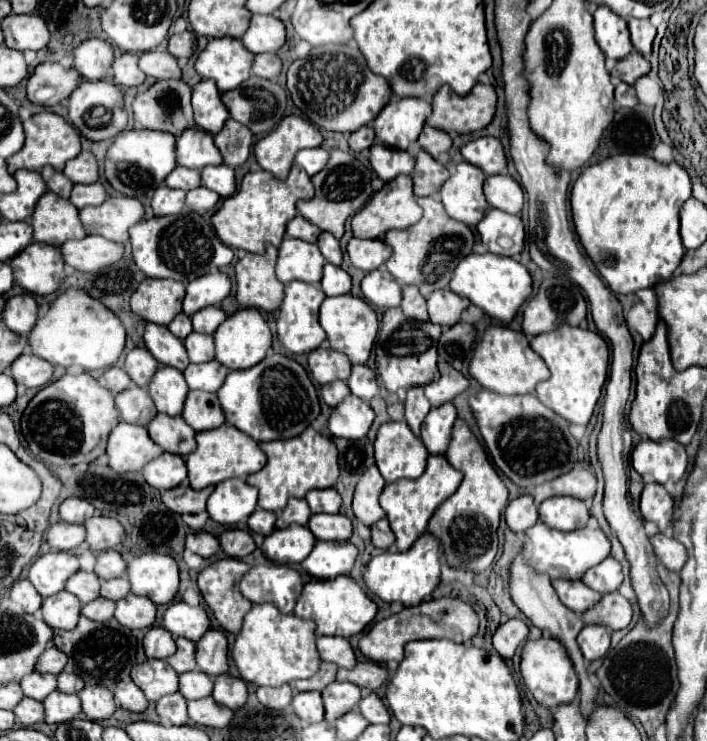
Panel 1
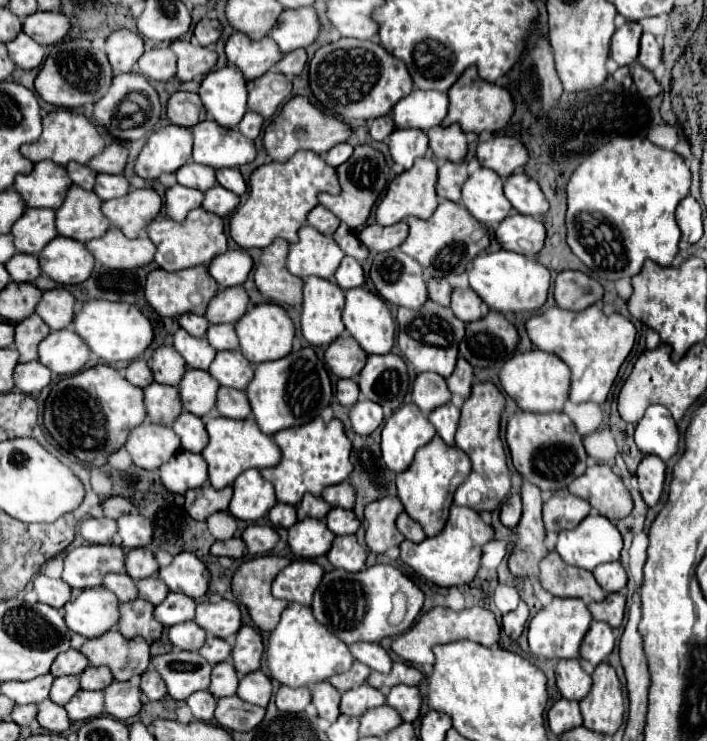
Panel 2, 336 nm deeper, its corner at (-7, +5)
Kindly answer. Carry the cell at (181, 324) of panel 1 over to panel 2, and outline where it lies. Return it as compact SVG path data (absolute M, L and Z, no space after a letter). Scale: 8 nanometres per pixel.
M197 314L179 316L179 324L181 324L181 328L185 328L187 332L191 332L197 338L203 338L209 328L209 320L205 320L205 316L197 316Z

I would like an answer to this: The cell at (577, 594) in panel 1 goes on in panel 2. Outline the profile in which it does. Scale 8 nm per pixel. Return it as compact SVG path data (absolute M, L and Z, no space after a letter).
M551 550L545 560L539 564L539 582L541 586L559 598L581 598L585 602L601 602L605 590L597 584L595 576L589 570L573 568L561 562L555 550Z

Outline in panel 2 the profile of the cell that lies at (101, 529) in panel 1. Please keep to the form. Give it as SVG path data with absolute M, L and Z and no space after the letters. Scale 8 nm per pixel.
M125 514L117 520L117 524L119 524L119 536L125 548L147 546L153 538L153 526L141 514Z

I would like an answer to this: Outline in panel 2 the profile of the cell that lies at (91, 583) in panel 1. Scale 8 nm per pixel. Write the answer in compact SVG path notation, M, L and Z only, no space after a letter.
M107 574L105 576L105 588L109 588L111 592L115 592L115 596L121 602L129 602L137 598L137 586L135 580L129 574Z

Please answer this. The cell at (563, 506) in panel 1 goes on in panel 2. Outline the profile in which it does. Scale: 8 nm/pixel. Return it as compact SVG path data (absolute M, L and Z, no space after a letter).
M573 494L567 496L551 496L545 502L545 530L547 532L561 532L561 530L573 530L589 512L591 506L587 500L577 498Z

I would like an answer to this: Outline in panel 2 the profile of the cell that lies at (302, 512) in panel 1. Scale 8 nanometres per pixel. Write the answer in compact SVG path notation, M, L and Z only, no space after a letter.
M305 494L303 500L297 506L297 518L319 518L323 520L327 516L327 512L331 510L331 504L325 504L325 500L321 500L321 496L313 496L313 494Z

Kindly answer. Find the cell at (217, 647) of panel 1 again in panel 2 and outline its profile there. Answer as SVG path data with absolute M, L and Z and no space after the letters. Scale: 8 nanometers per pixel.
M243 626L237 634L233 654L231 654L233 666L239 672L239 676L245 676L245 674L261 668L263 650L265 650L265 646L263 646L261 634L251 626Z

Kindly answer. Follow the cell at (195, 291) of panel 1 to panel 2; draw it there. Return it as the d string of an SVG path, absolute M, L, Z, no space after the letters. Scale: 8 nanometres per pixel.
M237 248L237 250L229 250L221 256L217 256L211 262L209 272L221 288L227 288L227 286L243 284L249 276L251 268L253 268L253 258L249 256L249 252Z

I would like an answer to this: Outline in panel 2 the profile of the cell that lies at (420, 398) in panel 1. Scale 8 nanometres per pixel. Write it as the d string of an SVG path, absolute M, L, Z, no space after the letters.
M421 372L413 382L413 402L421 408L423 414L429 414L433 408L451 400L451 392L445 384L445 378L435 372Z

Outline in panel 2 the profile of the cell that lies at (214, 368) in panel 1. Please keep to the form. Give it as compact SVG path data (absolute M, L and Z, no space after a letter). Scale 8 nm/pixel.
M225 350L217 352L209 372L223 386L245 390L253 378L253 364L241 354L241 350Z

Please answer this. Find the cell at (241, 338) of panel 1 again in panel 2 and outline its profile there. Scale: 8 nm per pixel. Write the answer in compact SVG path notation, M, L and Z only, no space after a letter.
M269 302L249 308L247 314L235 324L235 330L239 336L243 356L253 364L279 360L281 356L289 354L295 338L295 324L289 318L289 314L279 304L269 304Z

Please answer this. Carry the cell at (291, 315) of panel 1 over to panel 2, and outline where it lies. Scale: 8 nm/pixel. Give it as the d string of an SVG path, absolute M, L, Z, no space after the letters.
M309 276L303 288L301 332L313 346L327 346L345 332L341 312L345 306L345 292L335 282Z

